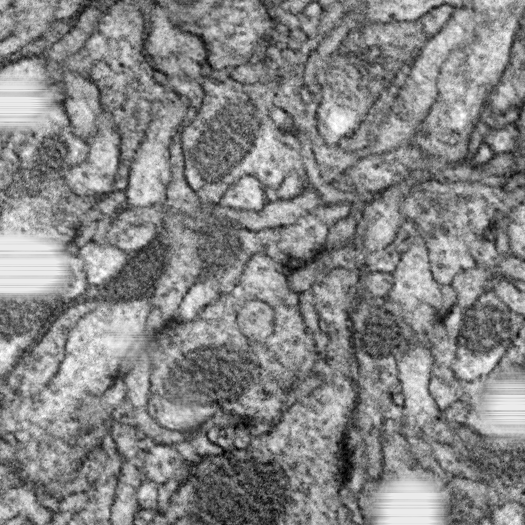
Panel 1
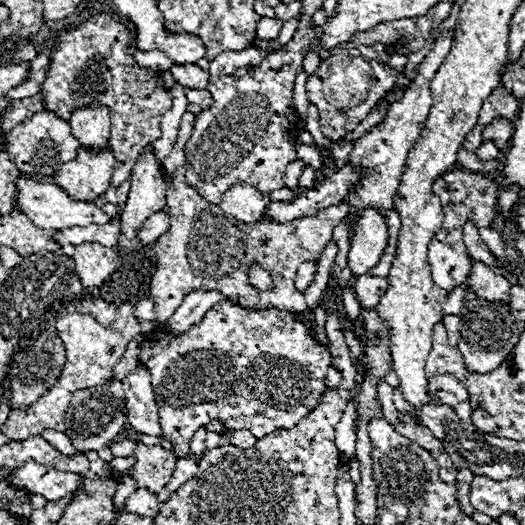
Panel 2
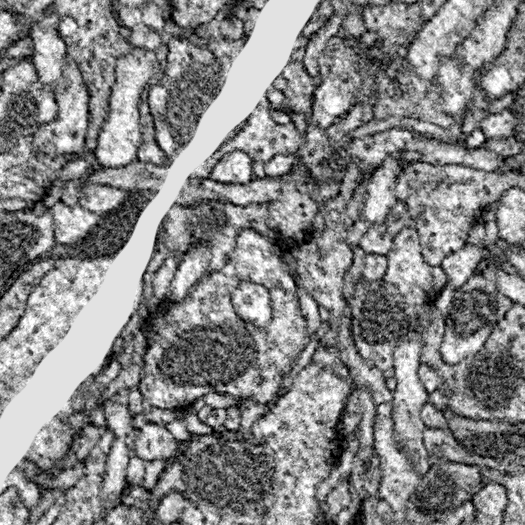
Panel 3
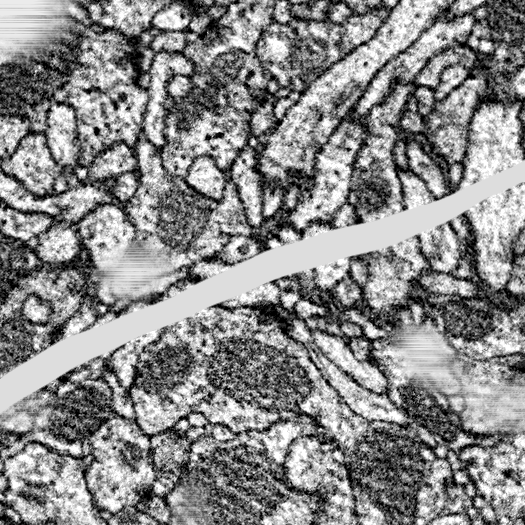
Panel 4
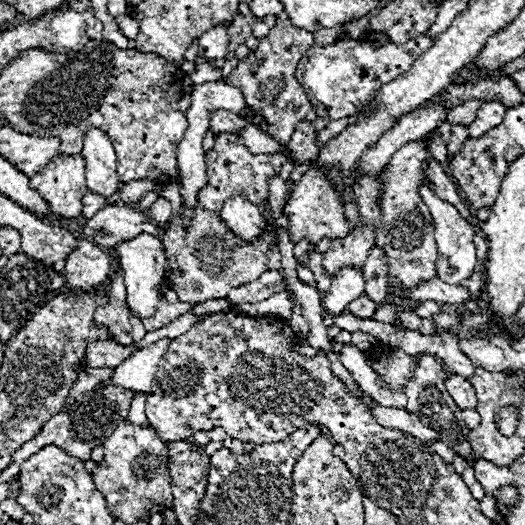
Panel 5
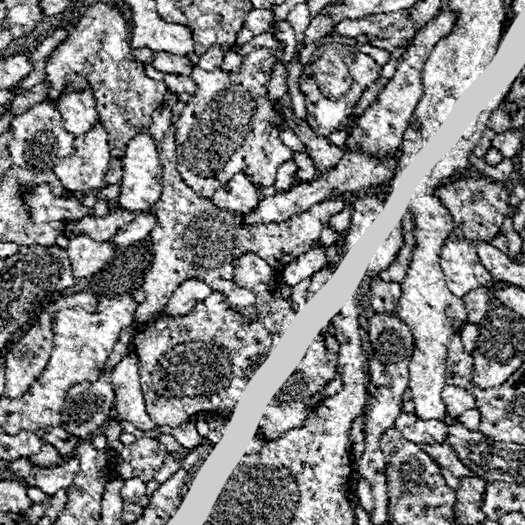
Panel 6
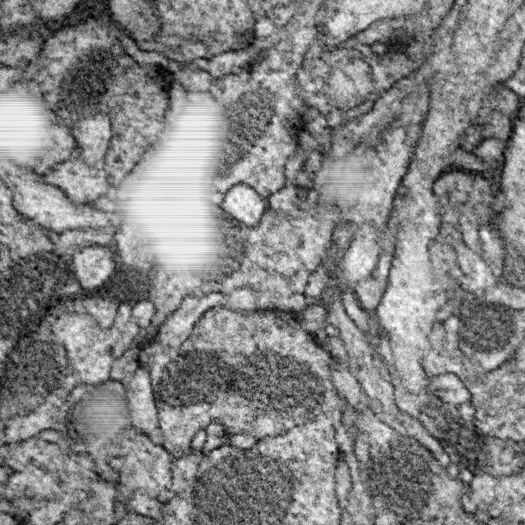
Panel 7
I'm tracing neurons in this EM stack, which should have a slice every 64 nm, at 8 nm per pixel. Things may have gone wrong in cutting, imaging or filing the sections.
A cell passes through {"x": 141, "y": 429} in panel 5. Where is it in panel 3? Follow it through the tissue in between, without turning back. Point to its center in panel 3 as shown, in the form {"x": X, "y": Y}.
{"x": 153, "y": 443}

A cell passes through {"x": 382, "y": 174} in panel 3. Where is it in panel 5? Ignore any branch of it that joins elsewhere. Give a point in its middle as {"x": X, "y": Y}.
{"x": 348, "y": 285}

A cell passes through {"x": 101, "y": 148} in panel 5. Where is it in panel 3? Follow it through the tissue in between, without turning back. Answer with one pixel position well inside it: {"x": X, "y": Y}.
{"x": 50, "y": 51}

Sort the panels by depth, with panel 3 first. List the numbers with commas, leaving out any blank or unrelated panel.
3, 1, 6, 2, 7, 4, 5

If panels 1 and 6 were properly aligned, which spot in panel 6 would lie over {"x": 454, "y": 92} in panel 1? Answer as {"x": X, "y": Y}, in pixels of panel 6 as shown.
{"x": 443, "y": 85}

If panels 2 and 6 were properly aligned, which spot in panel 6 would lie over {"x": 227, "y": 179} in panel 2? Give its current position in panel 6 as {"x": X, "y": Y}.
{"x": 220, "y": 174}

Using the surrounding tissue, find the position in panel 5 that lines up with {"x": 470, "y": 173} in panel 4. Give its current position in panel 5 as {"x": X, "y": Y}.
{"x": 503, "y": 209}

